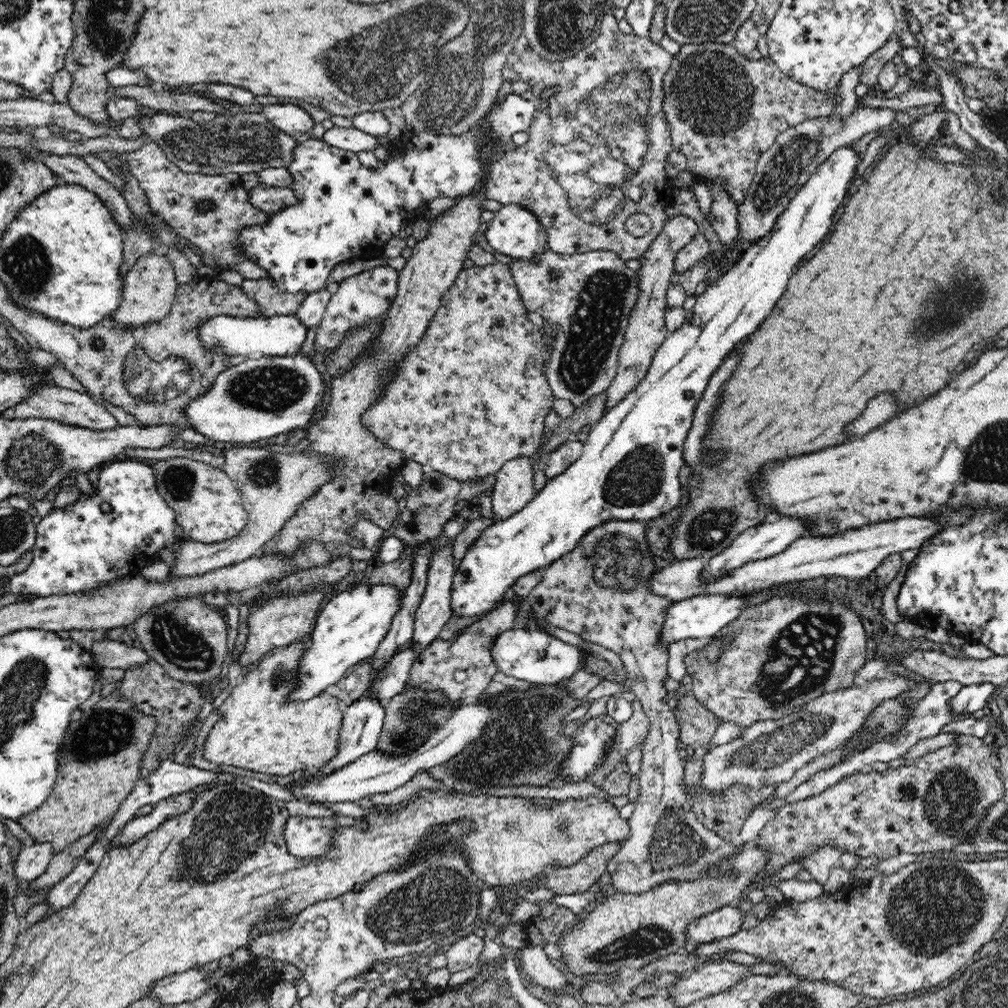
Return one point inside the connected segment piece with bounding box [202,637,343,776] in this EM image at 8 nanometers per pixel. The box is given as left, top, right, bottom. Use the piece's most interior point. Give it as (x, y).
(259, 729)

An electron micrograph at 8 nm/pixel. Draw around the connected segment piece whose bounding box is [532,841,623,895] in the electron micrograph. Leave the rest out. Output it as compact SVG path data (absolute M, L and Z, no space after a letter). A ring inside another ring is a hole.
M610 842L597 846L573 865L555 867L550 874L538 878L532 888L544 887L556 895L584 893L607 871L608 861L620 850L622 843Z

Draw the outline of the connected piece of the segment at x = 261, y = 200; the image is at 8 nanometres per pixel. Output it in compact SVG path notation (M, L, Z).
M263 183L249 192L250 203L263 212L278 213L285 207L296 205L299 202L297 195L290 188L269 187Z

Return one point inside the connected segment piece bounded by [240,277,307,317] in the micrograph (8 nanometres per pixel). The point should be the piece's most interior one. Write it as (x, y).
(272, 302)

